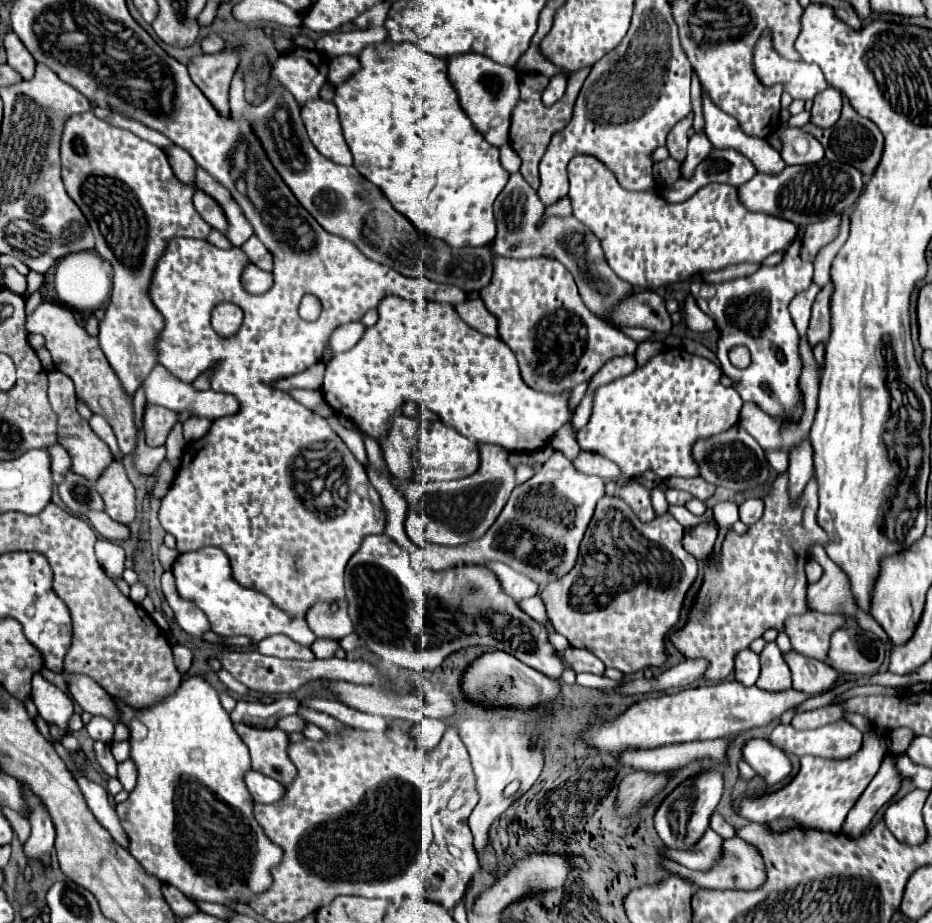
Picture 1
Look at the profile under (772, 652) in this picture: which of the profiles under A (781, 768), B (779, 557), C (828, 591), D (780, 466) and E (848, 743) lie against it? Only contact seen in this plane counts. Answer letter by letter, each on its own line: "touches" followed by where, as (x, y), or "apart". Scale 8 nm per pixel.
A: apart
B: touches (779, 648)
C: apart
D: apart
E: apart

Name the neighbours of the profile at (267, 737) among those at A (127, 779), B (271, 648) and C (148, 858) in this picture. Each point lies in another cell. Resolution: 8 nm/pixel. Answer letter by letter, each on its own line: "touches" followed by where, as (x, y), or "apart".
A: apart
B: apart
C: touches (243, 743)

